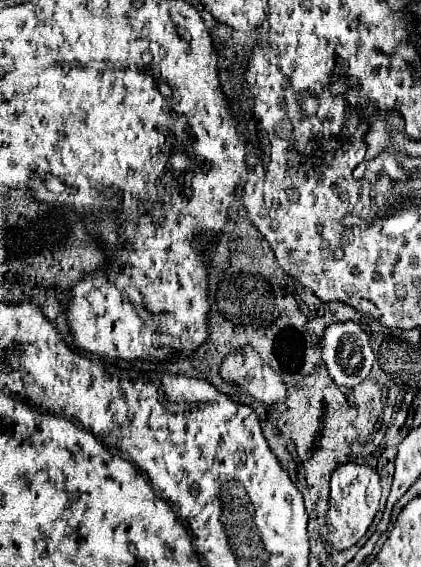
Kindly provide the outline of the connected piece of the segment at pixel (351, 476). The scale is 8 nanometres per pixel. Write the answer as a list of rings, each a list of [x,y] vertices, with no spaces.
[[[349,462],[339,465],[331,475],[331,495],[329,495],[329,511],[325,519],[327,527],[327,543],[335,551],[345,551],[353,547],[369,529],[373,523],[377,511],[379,511],[379,499],[381,499],[381,483],[375,469],[367,465],[357,465]]]

